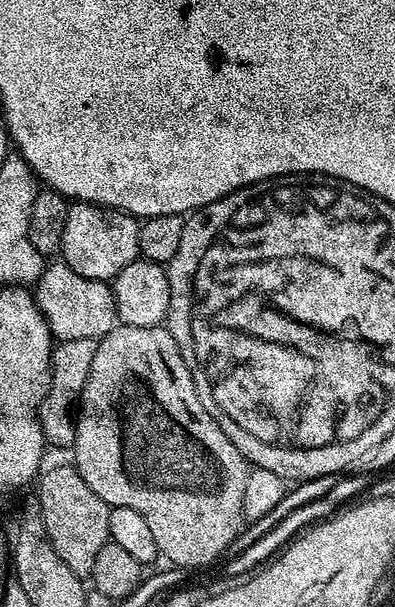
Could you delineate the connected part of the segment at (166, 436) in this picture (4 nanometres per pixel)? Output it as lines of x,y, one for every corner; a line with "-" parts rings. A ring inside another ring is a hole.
118,324
111,332
101,337
97,341
97,347
94,356
94,362
91,363
91,372
87,377
87,383
84,384
81,396
78,398
78,404
75,411
74,425
76,427
75,439
71,446
72,464
79,471
79,475
83,476
83,481
87,483
91,491
98,495
99,498
107,502
110,508
115,506
130,507
133,511
139,511
139,515
147,522
147,527
154,536
158,552
167,557
172,566
180,569
188,569
187,567
203,567
213,562
224,550
227,551
234,538
242,530
245,523
243,507
243,499
246,497
246,485
249,478
250,465
244,455
222,431
222,428
215,422
213,416
207,411
199,399
198,393
165,393
161,389
161,379
163,379
163,355
161,355
161,347
165,347
165,339
167,339
168,328
164,326
131,327
130,325
-
153,377
155,385
153,388
147,387
146,383
153,383
153,379
147,379
142,384
143,378

